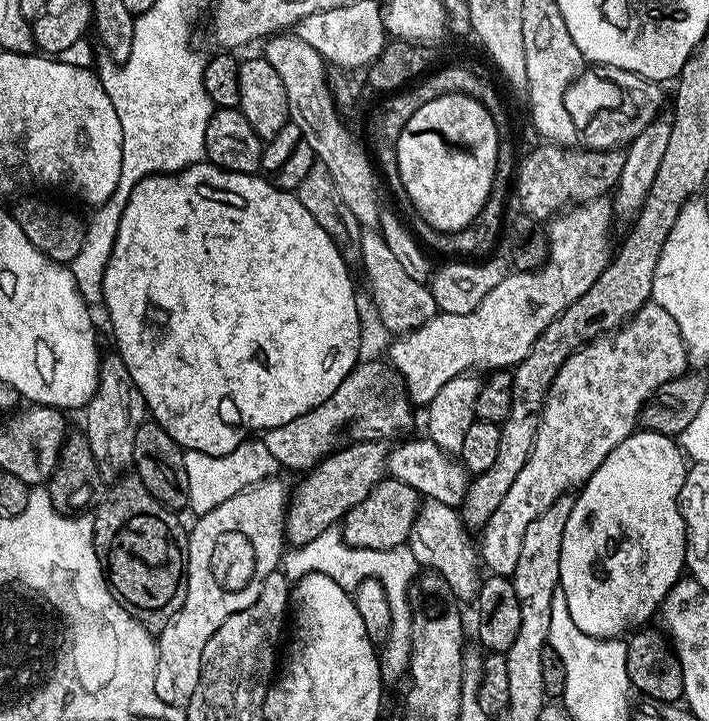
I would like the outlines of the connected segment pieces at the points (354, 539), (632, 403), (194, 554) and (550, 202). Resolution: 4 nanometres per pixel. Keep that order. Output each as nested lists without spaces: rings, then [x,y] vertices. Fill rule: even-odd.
[[[385,478],[377,482],[362,502],[342,519],[342,535],[344,541],[352,548],[365,548],[366,550],[390,550],[407,541],[414,525],[415,518],[421,508],[422,497],[406,482],[398,482]]]
[[[654,302],[643,304],[627,324],[611,335],[598,336],[570,354],[570,358],[562,362],[544,399],[534,446],[526,466],[522,466],[506,498],[498,502],[494,514],[490,514],[483,528],[479,529],[478,553],[483,567],[488,567],[487,571],[497,576],[511,577],[514,566],[518,566],[518,550],[522,550],[522,534],[526,534],[526,526],[530,526],[530,522],[534,522],[534,518],[538,518],[538,514],[548,509],[559,496],[579,489],[590,479],[594,470],[598,470],[602,450],[618,446],[630,434],[628,416],[637,415],[638,402],[647,400],[667,380],[685,375],[689,368],[688,348],[678,330],[678,322],[674,322],[674,318]]]
[[[269,478],[252,485],[251,488],[234,494],[234,498],[226,498],[222,506],[214,506],[214,510],[203,513],[196,525],[191,525],[188,534],[188,589],[186,598],[173,620],[168,621],[158,632],[158,660],[168,671],[172,684],[182,698],[194,694],[194,686],[198,686],[198,678],[202,674],[202,650],[206,650],[206,642],[230,618],[230,614],[238,614],[238,610],[246,610],[260,596],[262,586],[271,572],[281,567],[282,557],[286,552],[285,515],[289,506],[290,488],[280,478]]]
[[[540,142],[540,145],[523,160],[524,157],[519,161],[518,171],[514,176],[515,199],[516,196],[520,199],[520,208],[525,213],[544,222],[565,211],[569,206],[587,204],[590,200],[598,200],[611,193],[620,181],[624,152],[591,151],[580,146]]]

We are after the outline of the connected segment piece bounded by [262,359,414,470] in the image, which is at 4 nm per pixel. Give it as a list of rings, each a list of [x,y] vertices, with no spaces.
[[[383,359],[366,360],[357,363],[352,373],[342,382],[342,386],[338,386],[338,390],[334,390],[334,394],[326,398],[322,406],[263,433],[264,445],[270,450],[270,454],[274,454],[281,469],[314,468],[333,451],[336,435],[343,424],[352,427],[352,436],[357,441],[384,440],[389,438],[388,436],[396,436],[399,432],[406,431],[411,426],[414,408],[409,401],[404,382],[400,379],[400,373]]]

